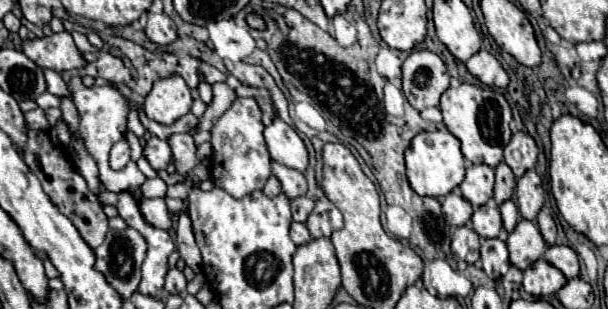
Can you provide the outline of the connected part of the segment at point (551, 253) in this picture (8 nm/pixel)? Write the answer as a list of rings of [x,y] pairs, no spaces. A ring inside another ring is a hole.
[[[553,244],[553,246],[547,246],[543,258],[547,262],[551,262],[555,268],[559,268],[565,274],[565,278],[579,276],[579,260],[577,260],[577,254],[573,248],[569,248],[565,244]]]

